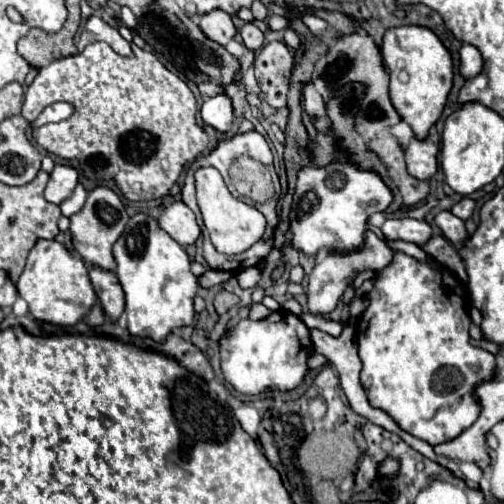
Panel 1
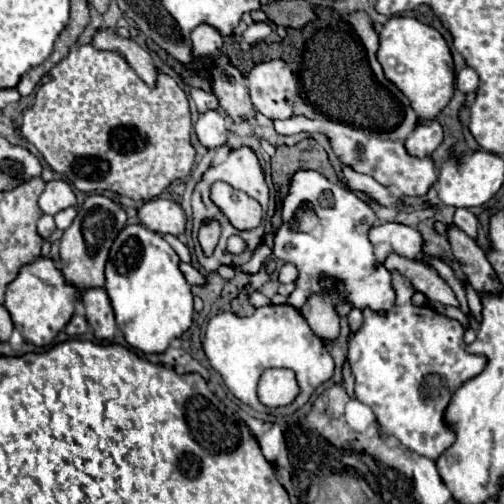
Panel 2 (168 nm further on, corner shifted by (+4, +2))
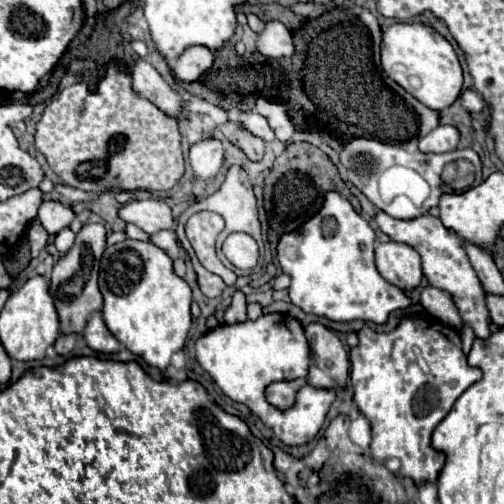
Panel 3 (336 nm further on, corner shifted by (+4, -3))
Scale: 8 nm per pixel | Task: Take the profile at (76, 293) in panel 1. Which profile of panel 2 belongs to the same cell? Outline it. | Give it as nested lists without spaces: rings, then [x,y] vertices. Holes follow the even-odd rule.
[[[37,258],[33,264],[29,266],[23,266],[19,276],[9,284],[7,292],[5,292],[5,308],[13,320],[13,326],[17,330],[21,330],[21,336],[25,340],[29,340],[31,344],[35,346],[49,346],[53,342],[53,338],[63,330],[63,326],[71,320],[73,312],[75,312],[75,304],[79,302],[79,292],[77,288],[69,286],[65,280],[63,280],[63,274],[55,268],[53,260],[51,258]]]

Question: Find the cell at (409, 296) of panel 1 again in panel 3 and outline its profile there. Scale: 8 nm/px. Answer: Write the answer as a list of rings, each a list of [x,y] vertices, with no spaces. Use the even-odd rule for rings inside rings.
[[[415,317],[403,319],[393,331],[377,333],[371,327],[363,327],[359,333],[359,345],[351,349],[351,383],[355,387],[355,403],[361,413],[371,421],[373,441],[371,455],[377,461],[397,457],[401,461],[401,475],[421,481],[435,481],[445,465],[445,453],[431,447],[431,433],[437,423],[449,413],[455,399],[475,381],[481,379],[481,369],[467,365],[467,357],[461,351],[461,337],[455,329],[443,329],[435,321],[423,321]]]

